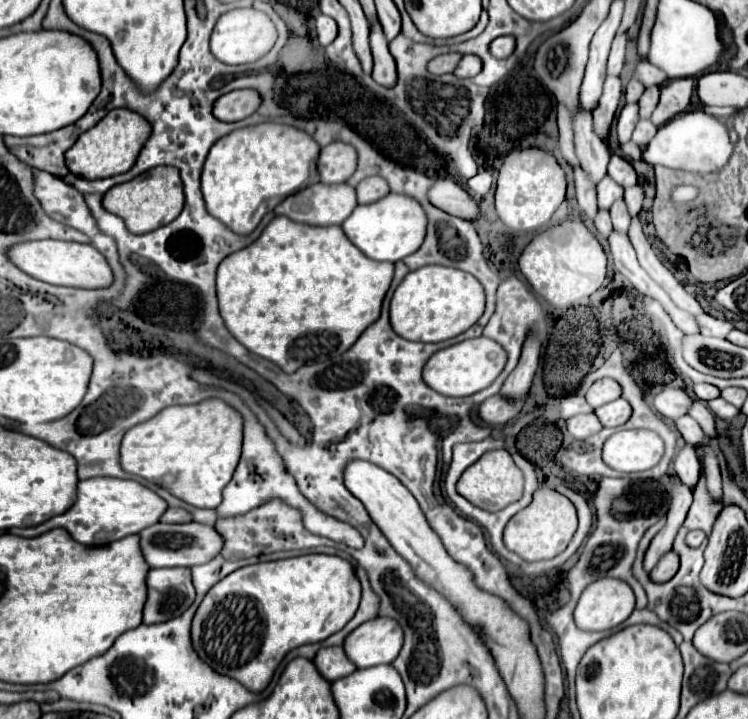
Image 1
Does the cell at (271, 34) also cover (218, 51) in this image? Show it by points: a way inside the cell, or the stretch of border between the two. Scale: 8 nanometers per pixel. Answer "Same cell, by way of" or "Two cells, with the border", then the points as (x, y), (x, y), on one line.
Same cell, by way of (268, 37)

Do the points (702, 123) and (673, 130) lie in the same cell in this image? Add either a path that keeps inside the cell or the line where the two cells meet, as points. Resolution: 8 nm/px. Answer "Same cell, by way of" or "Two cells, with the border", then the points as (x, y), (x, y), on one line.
Same cell, by way of (688, 130)

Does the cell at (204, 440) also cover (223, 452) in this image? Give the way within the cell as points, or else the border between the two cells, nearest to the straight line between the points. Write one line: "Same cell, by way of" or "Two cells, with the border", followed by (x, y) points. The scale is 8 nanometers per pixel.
Same cell, by way of (227, 441)

